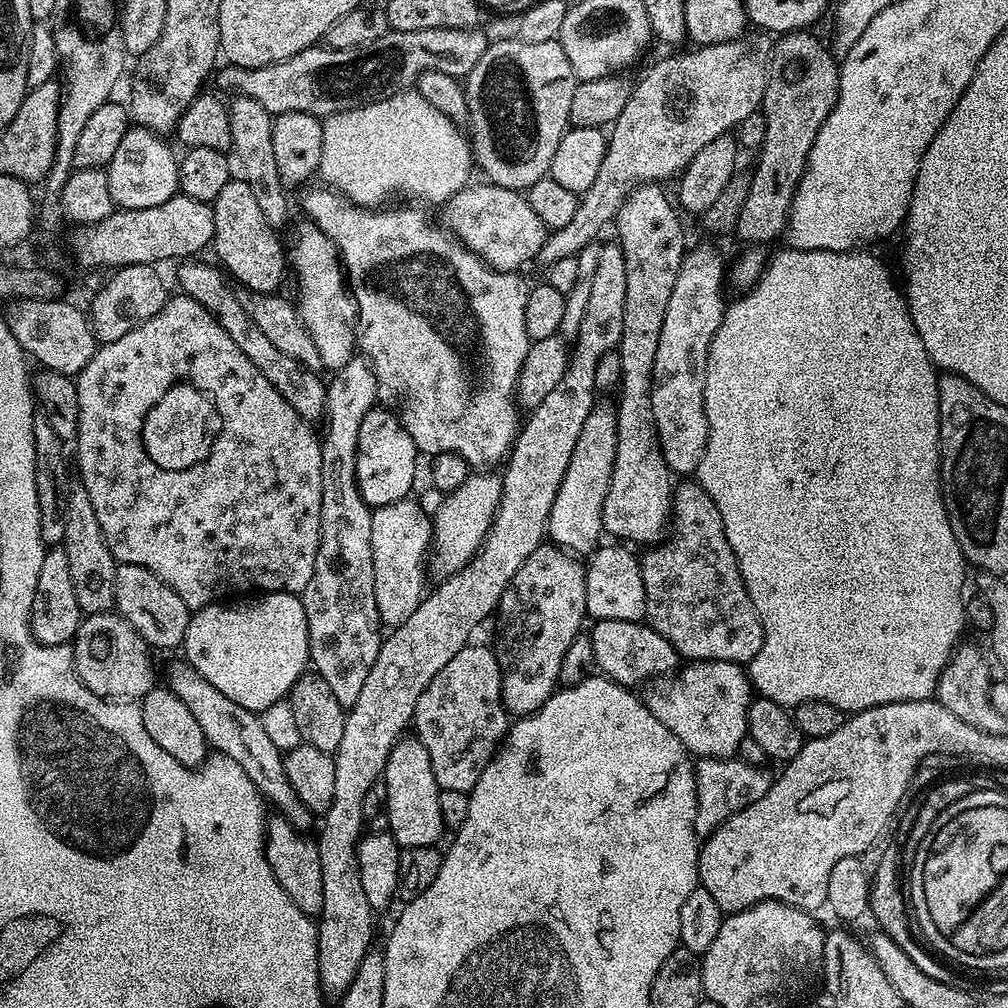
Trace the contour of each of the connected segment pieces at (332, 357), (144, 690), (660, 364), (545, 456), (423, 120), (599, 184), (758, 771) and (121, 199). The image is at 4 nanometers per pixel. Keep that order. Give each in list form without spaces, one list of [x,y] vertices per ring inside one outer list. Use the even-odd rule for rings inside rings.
[[[306,225],[290,260],[294,262],[298,276],[297,311],[314,338],[321,365],[329,371],[336,371],[346,364],[356,352],[358,334],[356,331],[356,311],[338,250],[313,225]]]
[[[111,615],[88,618],[81,623],[76,639],[71,641],[72,655],[76,657],[76,673],[81,682],[94,694],[110,700],[139,702],[157,683],[152,673],[152,656],[149,644],[123,622],[115,624]],[[98,645],[102,650],[98,651]]]
[[[714,245],[689,247],[684,253],[678,282],[674,282],[674,291],[670,293],[662,334],[658,337],[658,358],[654,358],[652,379],[654,422],[658,426],[662,458],[666,458],[669,472],[680,478],[691,477],[702,462],[702,454],[706,454],[706,366],[710,342],[714,342],[726,311],[724,280],[726,284],[726,264],[724,268],[724,260]]]
[[[603,243],[598,256],[598,267],[594,279],[590,281],[590,298],[586,305],[586,314],[582,314],[582,326],[578,326],[578,334],[570,348],[568,369],[562,374],[562,382],[538,402],[538,406],[527,413],[522,427],[517,431],[516,441],[512,451],[506,457],[502,468],[502,494],[498,502],[498,510],[494,522],[484,539],[484,545],[476,551],[471,562],[465,568],[451,573],[436,589],[427,593],[424,601],[418,606],[403,624],[393,627],[381,639],[378,658],[374,658],[374,666],[370,666],[370,675],[358,694],[358,702],[347,709],[344,725],[342,726],[342,742],[338,742],[332,761],[334,762],[334,802],[330,802],[330,810],[322,814],[324,825],[320,828],[320,836],[316,840],[318,858],[322,862],[322,910],[318,917],[316,937],[318,938],[318,972],[320,974],[320,989],[325,997],[339,998],[346,994],[350,982],[354,982],[354,974],[358,974],[358,966],[362,966],[362,958],[373,947],[372,916],[374,910],[370,902],[366,902],[366,893],[362,891],[362,874],[358,866],[358,850],[360,841],[366,832],[366,821],[362,814],[362,802],[371,788],[377,787],[383,777],[386,758],[390,758],[390,750],[397,740],[409,731],[412,715],[418,706],[418,698],[422,698],[422,690],[434,682],[434,674],[458,654],[470,642],[472,631],[487,618],[495,613],[500,606],[500,599],[510,586],[514,574],[522,570],[522,564],[534,550],[545,543],[548,531],[550,510],[554,506],[554,498],[558,494],[558,486],[562,486],[562,478],[566,474],[566,466],[570,462],[570,454],[574,454],[574,446],[578,442],[578,434],[582,434],[582,426],[586,418],[590,418],[590,410],[597,407],[598,389],[594,382],[594,372],[598,370],[598,362],[608,352],[617,351],[622,338],[622,313],[626,307],[626,258],[619,243]]]
[[[415,90],[406,92],[399,92],[390,98],[386,98],[382,102],[374,102],[367,104],[361,108],[351,108],[350,110],[342,110],[333,116],[323,117],[322,120],[322,162],[320,163],[320,171],[318,173],[319,179],[327,187],[337,191],[341,196],[352,200],[359,204],[362,208],[379,209],[381,206],[387,205],[391,196],[409,196],[409,201],[423,202],[425,205],[436,204],[435,206],[442,206],[451,196],[458,194],[458,190],[468,187],[470,181],[473,179],[474,161],[472,159],[472,146],[466,139],[465,133],[456,125],[453,120],[446,118],[446,114],[442,114],[438,110],[434,110],[434,106],[430,106],[430,102],[426,102],[426,98],[422,98],[420,93]]]
[[[745,34],[730,42],[705,44],[693,47],[693,52],[680,52],[677,56],[668,56],[660,60],[644,77],[635,81],[632,97],[626,102],[625,109],[618,114],[610,125],[608,149],[602,158],[602,167],[598,169],[598,178],[580,196],[578,214],[568,225],[555,229],[542,246],[539,259],[544,262],[558,262],[562,258],[576,256],[588,244],[597,239],[604,224],[611,225],[618,210],[624,205],[624,199],[632,193],[638,184],[655,184],[679,177],[688,163],[714,138],[727,136],[750,114],[754,114],[763,102],[766,90],[768,65],[772,57],[774,40],[768,34]]]
[[[700,758],[695,761],[696,769],[696,817],[694,818],[694,830],[697,837],[706,838],[718,826],[722,826],[734,814],[738,814],[746,806],[758,802],[766,790],[770,790],[773,777],[764,773],[763,767],[748,764],[739,758]]]
[[[139,126],[129,127],[126,134],[122,134],[122,143],[118,146],[118,150],[114,150],[114,158],[110,158],[110,162],[106,166],[108,174],[108,181],[110,182],[110,196],[115,202],[117,209],[129,208],[130,210],[146,210],[146,206],[162,206],[162,202],[166,202],[172,196],[177,195],[180,187],[180,165],[178,163],[177,153],[172,153],[172,148],[167,144],[165,137],[158,132],[152,132],[148,128],[141,128]]]

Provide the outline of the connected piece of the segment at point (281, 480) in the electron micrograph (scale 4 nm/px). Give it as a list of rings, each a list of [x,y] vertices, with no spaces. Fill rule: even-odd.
[[[183,294],[173,295],[162,306],[162,310],[158,310],[158,314],[154,314],[154,318],[150,318],[146,322],[142,322],[142,326],[130,330],[130,334],[122,334],[122,338],[118,338],[118,342],[100,344],[85,368],[75,377],[75,381],[78,390],[78,434],[74,441],[74,447],[76,447],[74,464],[75,467],[76,464],[80,467],[79,483],[83,484],[86,494],[90,494],[90,502],[94,502],[94,514],[98,514],[98,526],[102,526],[104,537],[114,559],[122,564],[146,566],[146,570],[150,570],[150,574],[158,574],[158,578],[162,578],[162,582],[166,582],[166,586],[170,586],[170,590],[174,590],[174,594],[178,594],[178,598],[182,598],[182,602],[186,602],[189,610],[204,608],[207,604],[214,604],[225,598],[235,597],[237,594],[303,593],[306,582],[310,582],[310,574],[314,574],[314,562],[318,558],[318,546],[320,545],[320,527],[322,526],[321,437],[318,435],[317,429],[315,432],[312,429],[315,427],[300,417],[298,410],[294,410],[294,406],[290,406],[290,402],[286,402],[286,398],[282,398],[282,394],[278,390],[274,390],[274,386],[270,386],[270,382],[266,382],[266,374],[262,374],[262,370],[258,370],[258,366],[254,366],[254,362],[250,362],[250,358],[246,358],[246,354],[242,354],[242,350],[238,350],[238,346],[230,338],[230,334],[226,334],[226,330],[222,330],[222,326],[213,318],[210,310],[206,310],[206,306],[194,302],[194,298]],[[172,416],[176,416],[176,428],[160,428],[160,424],[164,424],[164,420],[172,420]]]

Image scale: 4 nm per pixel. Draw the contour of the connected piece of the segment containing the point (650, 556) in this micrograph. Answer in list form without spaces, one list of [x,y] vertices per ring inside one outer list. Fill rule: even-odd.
[[[680,482],[675,485],[670,536],[671,532],[672,541],[669,544],[657,543],[645,551],[648,552],[645,556],[639,557],[642,586],[646,586],[646,622],[658,634],[662,634],[662,638],[666,638],[666,642],[670,642],[670,646],[674,646],[674,650],[685,661],[717,660],[747,666],[758,650],[762,650],[762,622],[758,618],[758,610],[754,610],[754,602],[750,602],[736,555],[726,538],[722,514],[718,506],[714,506],[714,498],[706,494],[699,482]]]

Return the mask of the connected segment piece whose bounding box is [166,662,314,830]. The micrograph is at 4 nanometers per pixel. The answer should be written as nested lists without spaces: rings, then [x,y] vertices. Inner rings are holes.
[[[179,662],[168,672],[166,686],[182,702],[186,702],[186,707],[190,709],[190,714],[198,721],[198,726],[202,726],[202,734],[208,739],[209,749],[215,750],[219,755],[226,758],[234,758],[242,770],[254,782],[254,786],[264,797],[269,805],[274,804],[279,815],[284,816],[295,828],[308,830],[314,820],[314,814],[298,798],[294,792],[294,786],[286,778],[284,769],[284,752],[274,746],[270,734],[266,734],[266,726],[262,726],[260,716],[255,712],[246,710],[246,706],[238,706],[234,698],[226,698],[222,690],[210,686],[202,674],[198,674],[187,662]]]

